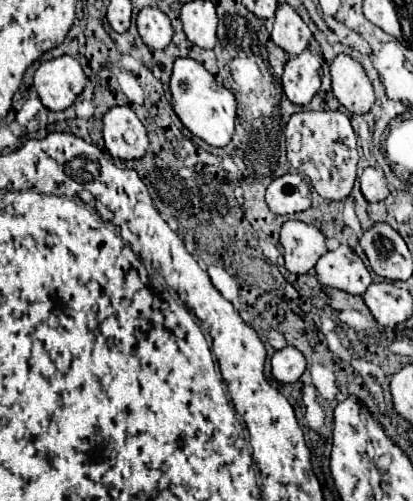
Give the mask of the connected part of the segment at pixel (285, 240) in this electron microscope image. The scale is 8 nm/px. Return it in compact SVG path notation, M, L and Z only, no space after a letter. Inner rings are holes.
M287 220L281 226L279 242L285 250L285 268L291 274L307 274L329 250L325 234L317 226L299 220Z

